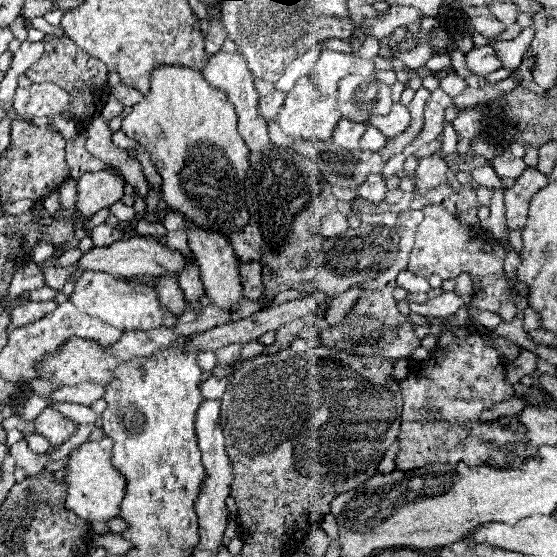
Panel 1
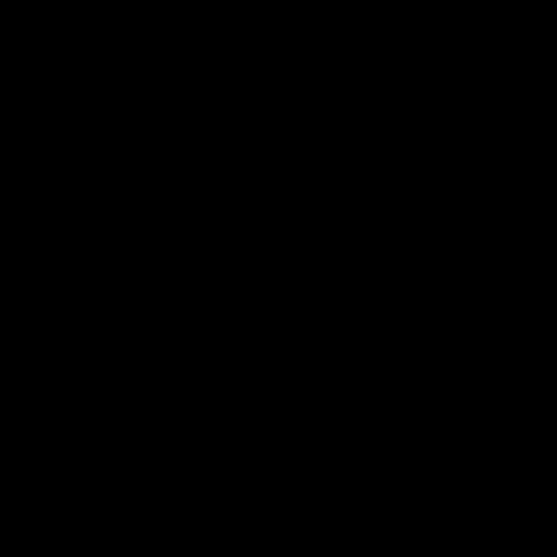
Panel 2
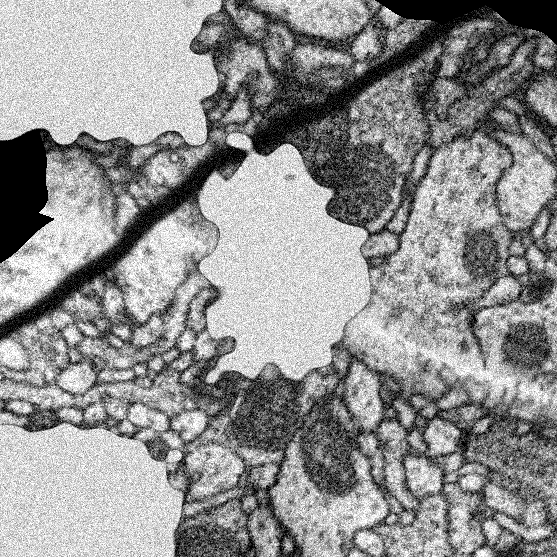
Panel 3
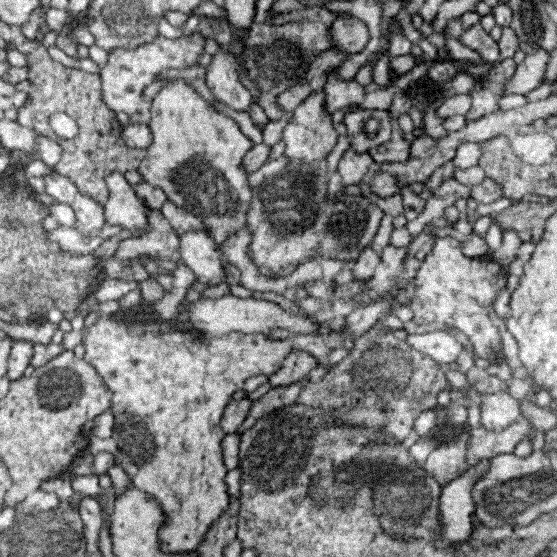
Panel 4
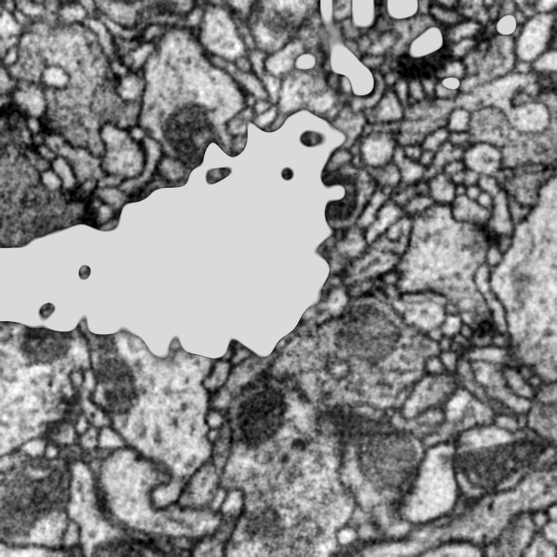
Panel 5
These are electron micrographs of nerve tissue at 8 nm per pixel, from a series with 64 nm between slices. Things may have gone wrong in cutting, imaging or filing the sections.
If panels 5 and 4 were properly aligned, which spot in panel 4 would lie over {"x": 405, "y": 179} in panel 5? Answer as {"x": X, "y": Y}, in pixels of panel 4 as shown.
{"x": 413, "y": 215}

